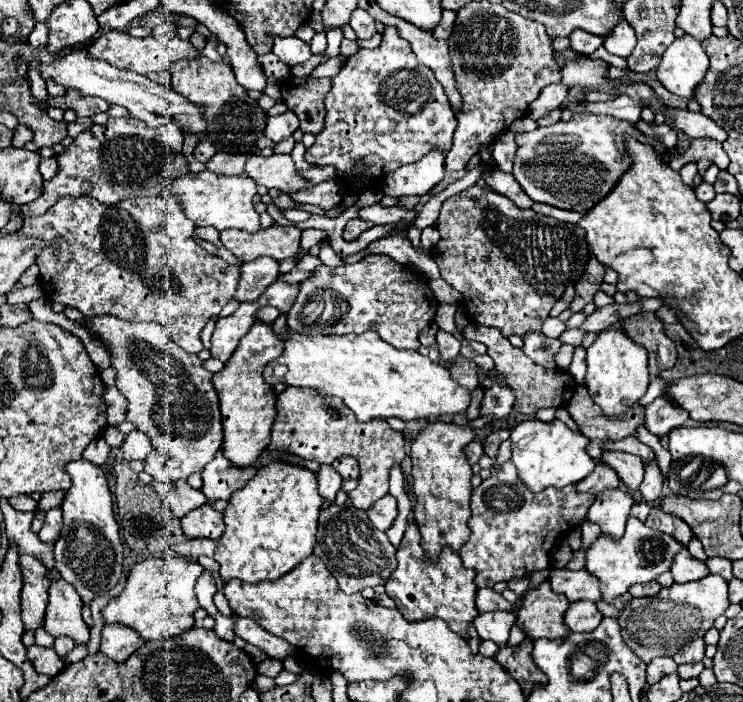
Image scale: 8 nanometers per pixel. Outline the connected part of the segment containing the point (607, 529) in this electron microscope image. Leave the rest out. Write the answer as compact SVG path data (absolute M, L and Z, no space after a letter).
M608 489L604 493L598 493L596 501L588 511L588 521L600 525L604 533L620 537L624 533L624 525L632 503L632 495L620 489Z

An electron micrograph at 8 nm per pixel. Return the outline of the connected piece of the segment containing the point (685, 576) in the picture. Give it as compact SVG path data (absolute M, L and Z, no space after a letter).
M680 549L680 553L676 553L674 563L672 563L672 575L676 583L688 583L688 581L698 581L700 577L706 577L710 571L706 567L706 563L694 559L688 549Z

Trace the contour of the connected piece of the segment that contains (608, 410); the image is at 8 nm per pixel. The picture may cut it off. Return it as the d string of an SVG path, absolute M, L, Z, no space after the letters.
M606 329L598 339L588 347L588 373L586 387L596 405L602 407L604 415L626 413L648 387L648 351L642 345L636 345L624 329Z

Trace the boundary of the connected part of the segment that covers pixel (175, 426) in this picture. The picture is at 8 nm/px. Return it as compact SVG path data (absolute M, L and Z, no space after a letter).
M110 315L84 319L92 333L106 341L112 351L112 367L118 371L116 387L128 399L128 421L138 427L138 431L146 433L154 445L154 451L146 459L146 473L154 477L154 481L176 481L188 479L192 473L202 473L204 465L214 459L216 449L220 449L222 441L222 425L220 425L220 401L216 397L216 389L212 385L212 373L202 367L198 355L186 353L180 345L176 345L166 327L160 323L130 323Z

